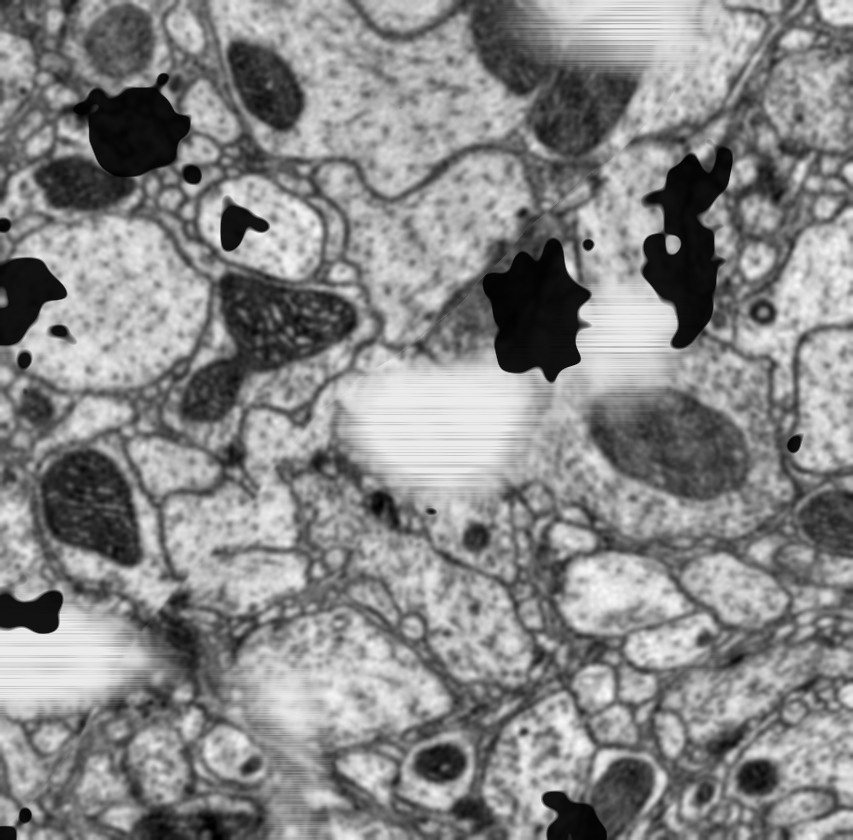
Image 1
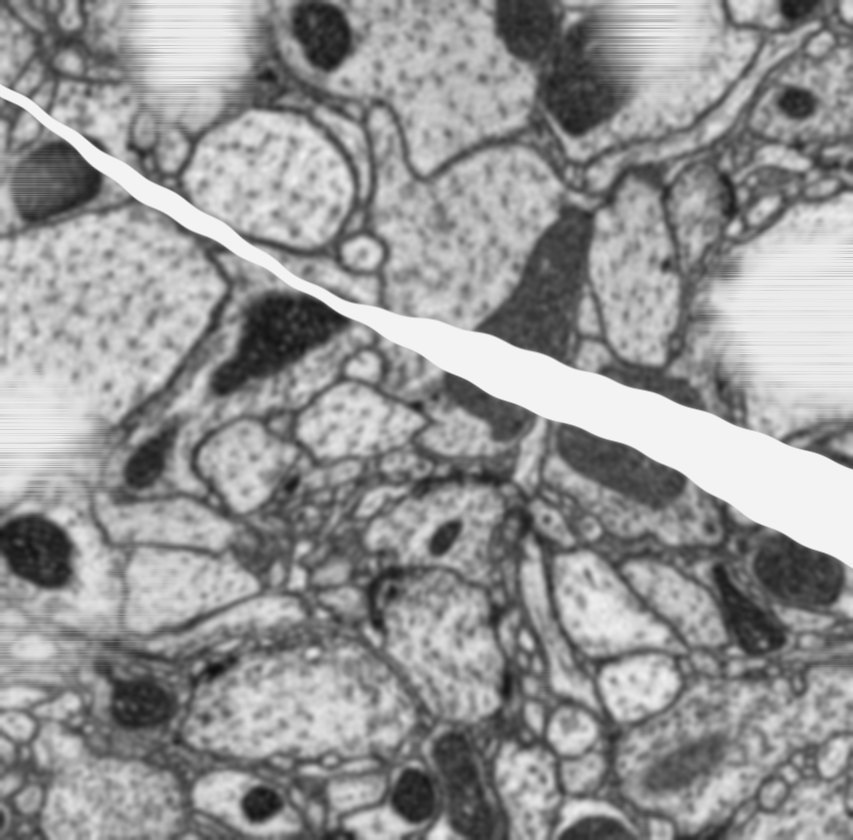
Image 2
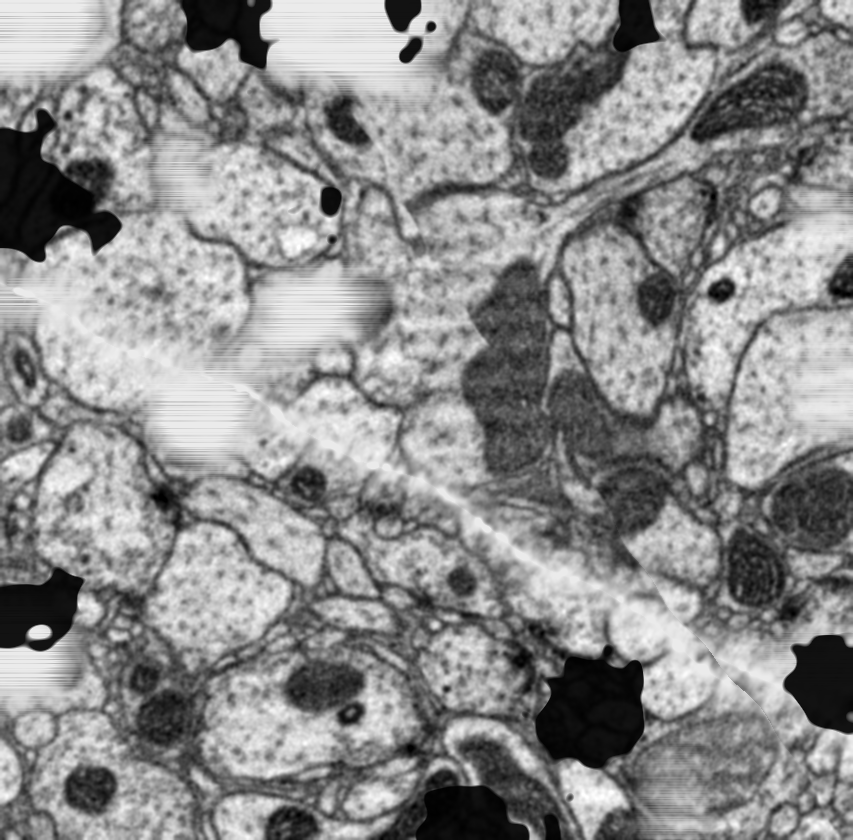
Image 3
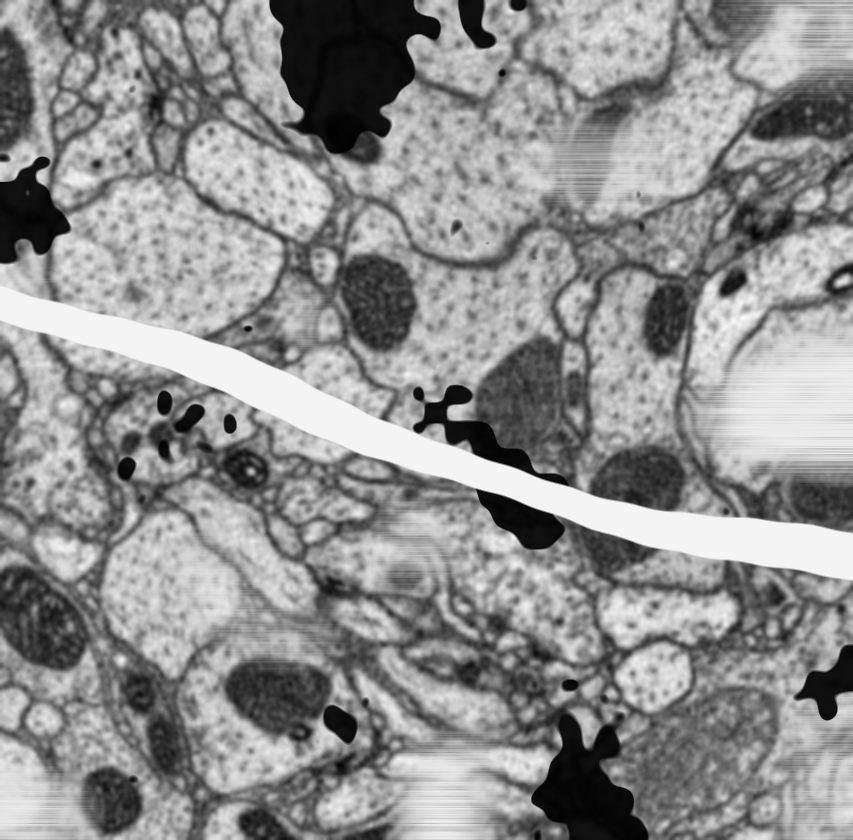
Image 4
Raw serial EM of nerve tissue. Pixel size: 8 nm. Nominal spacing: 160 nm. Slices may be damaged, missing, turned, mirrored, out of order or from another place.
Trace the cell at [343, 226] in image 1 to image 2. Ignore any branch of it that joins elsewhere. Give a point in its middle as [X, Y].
[354, 137]

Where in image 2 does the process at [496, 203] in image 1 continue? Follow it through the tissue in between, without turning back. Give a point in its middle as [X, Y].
[499, 292]

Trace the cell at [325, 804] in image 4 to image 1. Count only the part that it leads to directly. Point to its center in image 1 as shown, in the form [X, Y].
[374, 773]

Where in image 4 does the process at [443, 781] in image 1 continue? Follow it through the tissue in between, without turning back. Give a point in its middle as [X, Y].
[244, 837]

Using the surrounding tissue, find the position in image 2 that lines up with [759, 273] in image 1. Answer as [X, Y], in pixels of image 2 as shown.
[743, 235]

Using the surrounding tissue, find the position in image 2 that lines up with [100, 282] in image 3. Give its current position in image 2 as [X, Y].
[65, 272]

